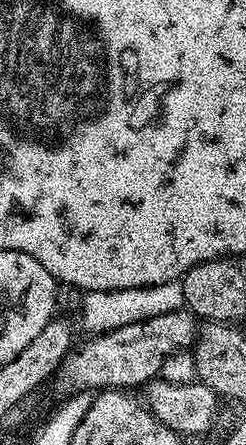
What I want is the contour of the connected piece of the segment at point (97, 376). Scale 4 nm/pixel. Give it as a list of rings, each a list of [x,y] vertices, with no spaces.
[[[182,309],[175,313],[163,313],[163,317],[135,321],[131,325],[123,325],[123,329],[86,338],[86,343],[78,342],[61,362],[61,387],[65,393],[144,388],[145,384],[160,376],[163,361],[167,361],[178,351],[192,348],[198,330],[199,323],[193,312]]]

